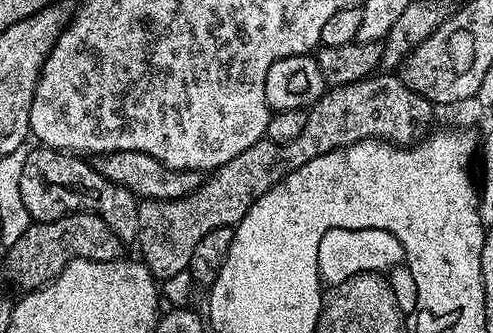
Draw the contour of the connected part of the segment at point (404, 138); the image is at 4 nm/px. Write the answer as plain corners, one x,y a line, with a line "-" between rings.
374,73
358,83
328,88
325,96
308,108
307,125
303,125
303,133
299,133
295,141
273,143
268,137
260,139
251,149
243,149
239,157
231,157
227,165
217,168
187,197
171,201
140,200
137,204
139,233
135,240
136,246
141,246
140,258
154,279
175,278
188,268
195,245
199,245
211,229
236,227
247,209
251,209
267,189
279,185
279,181
299,169
299,165
307,165
307,161
315,161
315,157
323,157
323,153
364,139
396,143
398,147
419,143
434,126
433,111
434,104
415,93
415,89
407,89
403,80
393,73

